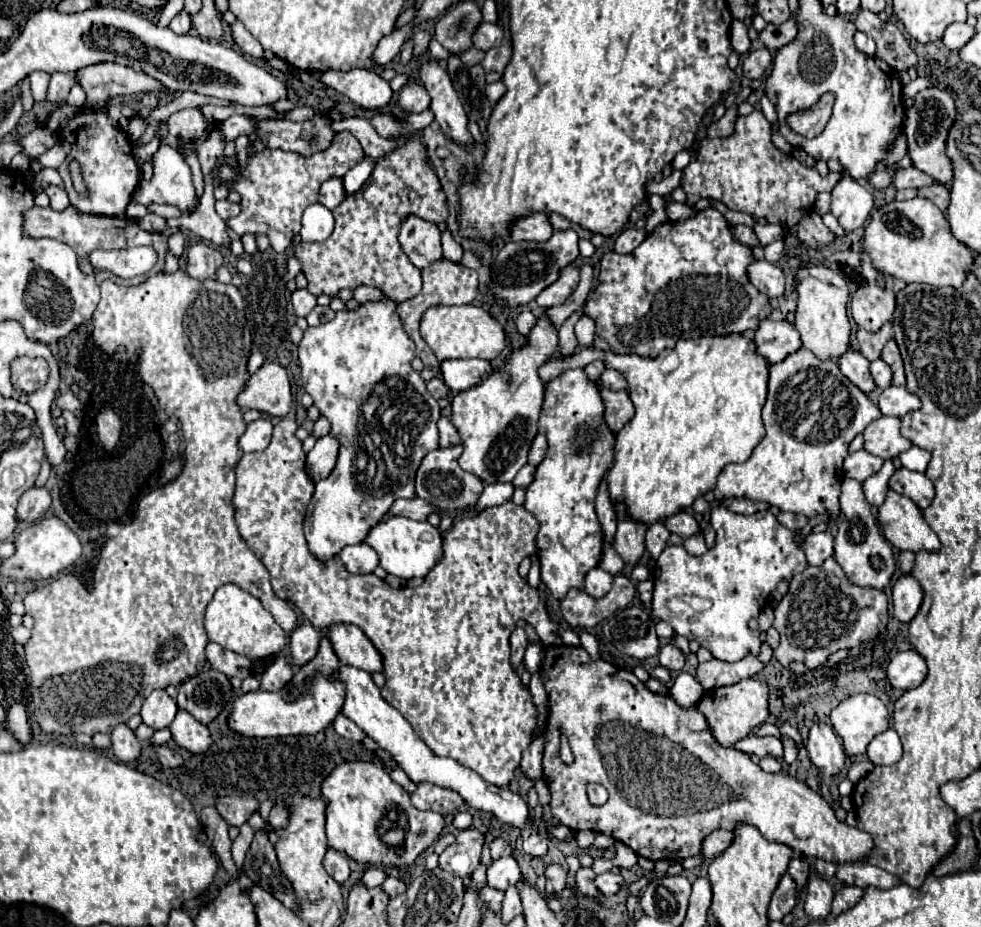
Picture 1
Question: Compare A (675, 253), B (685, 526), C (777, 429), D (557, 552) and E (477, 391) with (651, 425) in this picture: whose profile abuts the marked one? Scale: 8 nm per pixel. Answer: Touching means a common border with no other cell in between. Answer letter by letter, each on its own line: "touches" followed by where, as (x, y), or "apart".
A: touches (668, 348)
B: touches (670, 515)
C: touches (760, 440)
D: touches (613, 455)
E: touches (538, 368)

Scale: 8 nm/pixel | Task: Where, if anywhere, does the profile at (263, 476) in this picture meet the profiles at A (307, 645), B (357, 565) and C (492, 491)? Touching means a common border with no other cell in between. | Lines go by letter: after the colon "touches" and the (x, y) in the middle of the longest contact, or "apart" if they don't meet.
A: touches (313, 625)
B: touches (349, 571)
C: touches (491, 506)

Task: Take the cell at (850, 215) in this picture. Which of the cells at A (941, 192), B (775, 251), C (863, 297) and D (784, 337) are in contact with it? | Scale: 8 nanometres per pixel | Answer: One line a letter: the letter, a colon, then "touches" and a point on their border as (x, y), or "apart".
A: apart
B: apart
C: apart
D: apart

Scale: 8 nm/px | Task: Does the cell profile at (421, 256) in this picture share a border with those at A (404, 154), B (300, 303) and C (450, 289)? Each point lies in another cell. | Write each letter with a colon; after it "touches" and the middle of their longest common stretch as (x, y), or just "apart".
A: touches (400, 244)
B: apart
C: touches (430, 263)

